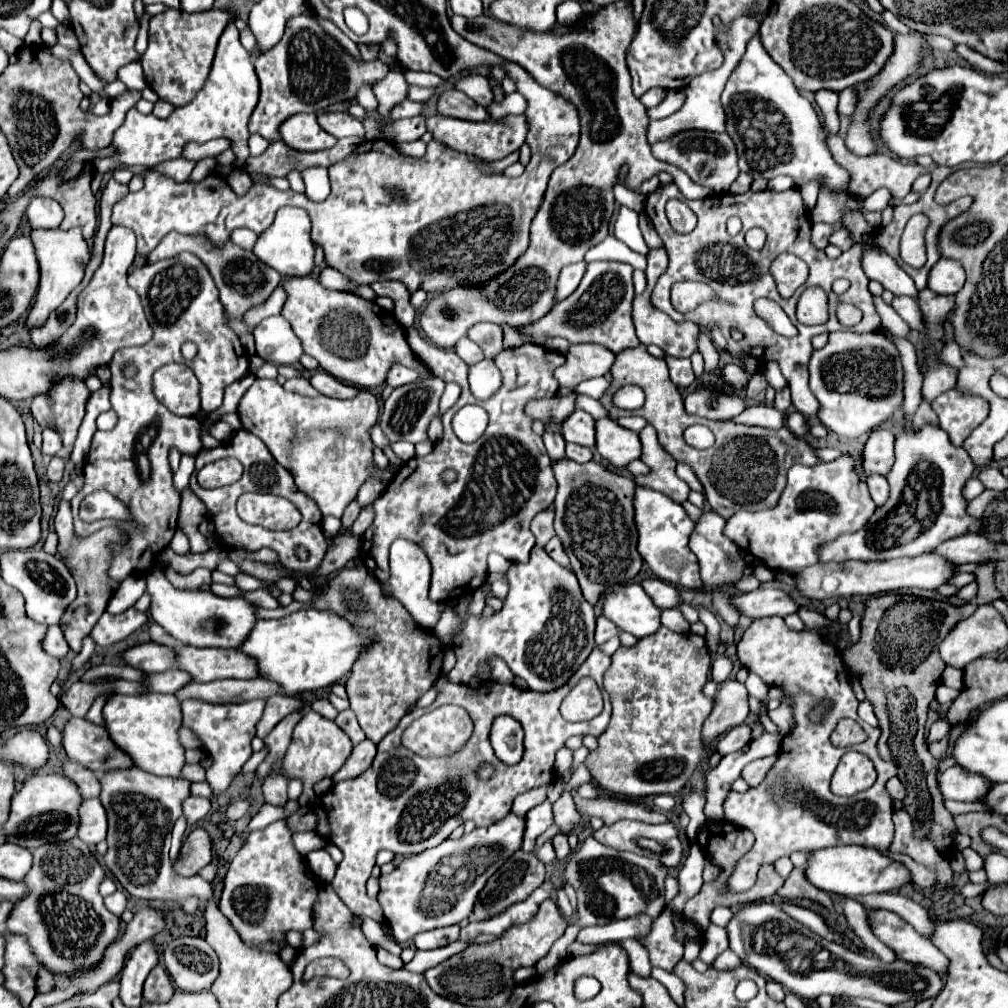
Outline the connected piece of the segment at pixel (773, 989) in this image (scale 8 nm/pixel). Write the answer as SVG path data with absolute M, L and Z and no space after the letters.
M768 980L768 982L766 982L766 992L768 992L768 996L770 996L772 1000L776 1000L776 1002L782 1002L784 996L786 996L784 988L782 988L778 982L774 982L774 980Z

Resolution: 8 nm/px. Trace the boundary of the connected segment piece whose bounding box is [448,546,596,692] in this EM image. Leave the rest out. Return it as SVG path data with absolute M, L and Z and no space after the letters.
M538 546L532 550L528 564L510 566L508 580L510 592L504 600L504 608L488 618L480 615L469 617L468 602L454 606L455 612L465 623L452 636L456 666L448 672L448 678L458 684L468 684L468 680L474 676L490 680L492 670L474 670L474 666L488 662L490 656L498 656L510 666L514 676L520 676L528 682L530 690L556 690L572 678L572 674L584 664L596 646L594 608L584 600L576 574L570 568L556 564Z

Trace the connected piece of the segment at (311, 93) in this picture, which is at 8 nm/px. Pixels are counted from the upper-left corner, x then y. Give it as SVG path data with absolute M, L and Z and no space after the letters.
M312 14L294 16L286 22L282 40L256 56L256 74L260 78L260 102L250 116L250 134L260 134L268 142L280 140L280 124L292 114L300 112L324 112L330 104L356 100L362 86L374 86L390 68L376 60L364 62L350 56L320 24Z

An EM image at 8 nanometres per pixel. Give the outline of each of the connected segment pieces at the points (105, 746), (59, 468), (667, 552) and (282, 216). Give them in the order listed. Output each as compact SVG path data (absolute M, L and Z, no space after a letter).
M70 718L62 738L68 758L94 772L104 774L104 770L134 768L132 758L128 758L128 754L124 754L124 750L120 750L112 738L108 738L108 730L88 722L86 718Z
M54 456L50 460L50 464L48 464L46 476L48 476L50 482L60 482L62 480L62 474L64 474L64 460L60 456Z
M636 486L634 508L636 508L636 528L640 534L638 552L648 562L650 570L664 582L684 588L702 588L704 584L700 580L698 560L694 552L688 548L688 538L694 530L694 522L688 518L686 510L668 496L644 486Z
M284 206L278 210L274 224L260 234L254 254L282 276L308 276L314 270L314 242L310 238L310 222L306 222L306 210Z

